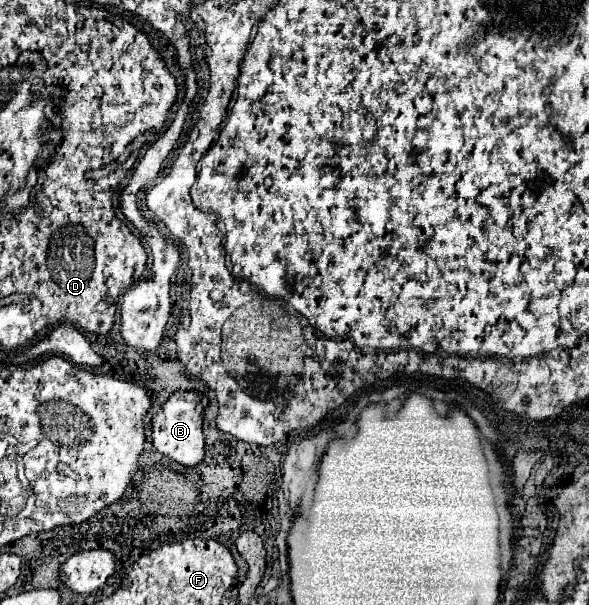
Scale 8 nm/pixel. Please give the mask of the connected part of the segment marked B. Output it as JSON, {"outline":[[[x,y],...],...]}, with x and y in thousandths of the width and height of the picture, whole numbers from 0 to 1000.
{"outline":[[[295,648],[258,691],[258,734],[265,744],[312,770],[333,770],[346,757],[346,721],[343,721],[343,681],[333,678],[333,664],[319,664],[312,648]]]}

